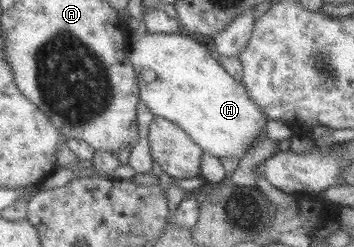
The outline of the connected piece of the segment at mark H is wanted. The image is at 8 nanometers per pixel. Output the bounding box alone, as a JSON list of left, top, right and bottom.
[131,29,267,160]

